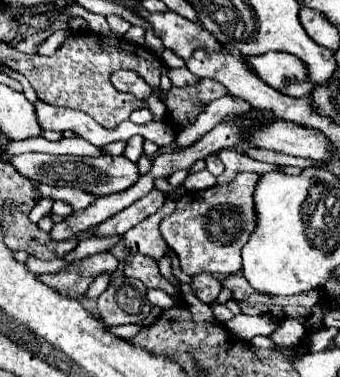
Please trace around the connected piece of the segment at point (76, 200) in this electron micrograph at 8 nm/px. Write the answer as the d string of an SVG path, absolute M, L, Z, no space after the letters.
M33 180L33 186L41 192L43 198L51 198L53 202L55 202L55 200L63 200L63 202L67 202L75 212L77 212L77 210L85 210L85 208L95 200L95 198L91 198L91 194L81 192L81 190L75 190L75 188L69 188L69 186L59 188L59 186L41 184L41 182L35 182L35 180Z

